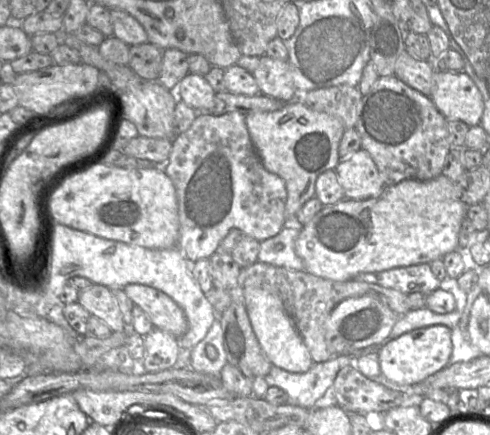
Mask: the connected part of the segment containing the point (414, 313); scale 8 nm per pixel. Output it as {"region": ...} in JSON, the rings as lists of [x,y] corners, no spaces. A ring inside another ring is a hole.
{"region":[[[426,307],[409,310],[406,314],[399,317],[388,337],[379,343],[379,348],[389,341],[419,328],[433,325],[444,325],[453,329],[458,325],[461,313],[462,312],[454,310],[447,314],[438,314]]]}

